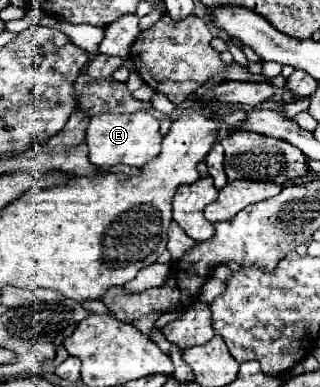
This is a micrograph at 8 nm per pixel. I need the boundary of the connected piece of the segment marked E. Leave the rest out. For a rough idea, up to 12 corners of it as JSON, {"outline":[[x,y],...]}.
{"outline":[[150,112],[98,114],[86,128],[94,166],[144,166],[162,148]]}

